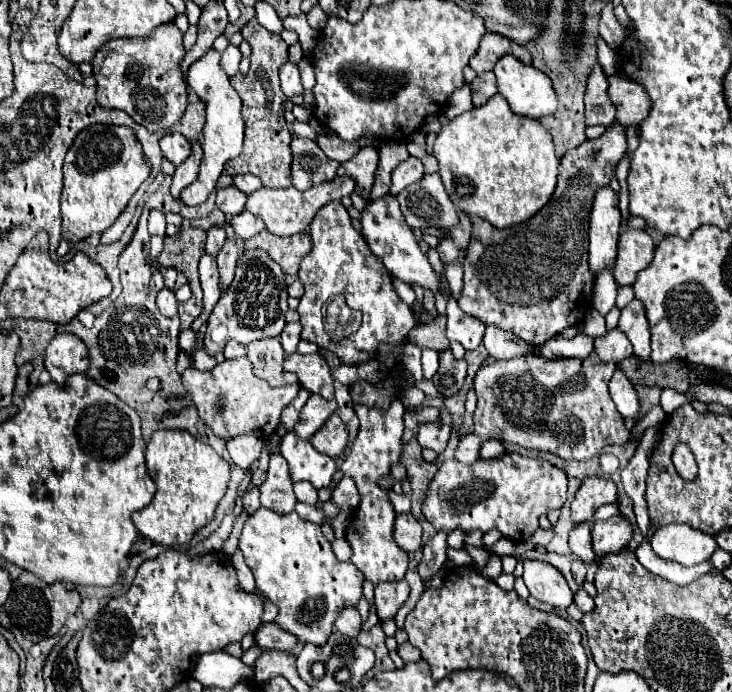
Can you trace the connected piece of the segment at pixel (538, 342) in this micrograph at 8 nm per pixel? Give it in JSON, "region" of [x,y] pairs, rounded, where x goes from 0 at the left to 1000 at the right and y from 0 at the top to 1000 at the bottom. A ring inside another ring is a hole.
{"region":[[[840,175],[821,198],[799,201],[766,227],[761,273],[731,314],[693,331],[676,331],[663,316],[646,314],[624,441],[663,470],[695,478],[728,501],[739,501],[777,470],[796,464],[799,449],[807,444],[813,409],[813,397],[802,380],[802,331],[810,282],[818,270],[832,267],[854,218],[854,184]]]}

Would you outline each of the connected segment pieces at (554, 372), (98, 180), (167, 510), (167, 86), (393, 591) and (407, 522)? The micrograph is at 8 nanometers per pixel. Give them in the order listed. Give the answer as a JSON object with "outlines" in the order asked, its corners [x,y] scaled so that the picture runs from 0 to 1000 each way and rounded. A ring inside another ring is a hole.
{"outlines":[[[[816,510],[802,519],[745,519],[739,513],[704,516],[695,522],[671,522],[649,542],[654,574],[646,597],[649,623],[627,637],[622,660],[643,672],[654,663],[657,640],[679,634],[720,649],[753,652],[769,663],[807,663],[829,643],[854,643],[862,626],[851,617],[837,579],[832,579],[829,553],[840,527],[824,525]]],[[[124,181],[113,186],[89,224],[86,238],[86,342],[81,368],[89,368],[102,351],[127,337],[141,337],[168,308],[182,279],[204,256],[204,238],[198,233],[193,207],[176,184],[160,181]]],[[[236,620],[209,626],[209,632],[201,643],[198,669],[201,669],[206,692],[214,701],[214,712],[212,712],[204,733],[198,733],[193,738],[184,738],[179,744],[182,759],[190,764],[190,770],[195,776],[201,776],[201,779],[206,779],[209,785],[217,785],[217,788],[258,785],[264,779],[264,773],[291,750],[294,733],[296,733],[296,727],[302,724],[302,718],[307,715],[307,707],[310,707],[313,672],[283,640],[266,634],[258,623],[236,623]]],[[[217,36],[198,53],[168,53],[146,59],[127,85],[127,108],[133,117],[133,149],[141,158],[163,158],[176,163],[182,175],[201,189],[225,189],[253,163],[255,120],[245,100],[253,79],[250,48],[236,36]]],[[[540,840],[540,842],[515,842],[512,845],[512,874],[515,889],[520,897],[537,895],[542,880],[556,868],[559,863],[559,845],[556,840]]],[[[561,741],[542,744],[537,776],[540,776],[542,788],[548,793],[553,793],[556,799],[572,796],[578,790],[578,785],[575,785],[575,759],[570,756],[570,750]]]]}

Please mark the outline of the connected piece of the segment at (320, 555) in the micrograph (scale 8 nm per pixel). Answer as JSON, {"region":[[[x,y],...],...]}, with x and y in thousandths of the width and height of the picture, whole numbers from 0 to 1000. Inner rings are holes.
{"region":[[[354,733],[332,759],[327,793],[348,831],[354,854],[381,880],[376,900],[403,918],[408,929],[444,932],[460,889],[474,877],[485,877],[496,863],[496,828],[480,811],[463,811],[439,762],[411,750],[403,738],[378,744]]]}

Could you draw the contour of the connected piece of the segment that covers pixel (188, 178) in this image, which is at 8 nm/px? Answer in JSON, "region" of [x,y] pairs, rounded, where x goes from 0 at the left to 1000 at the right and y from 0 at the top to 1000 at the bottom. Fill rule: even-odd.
{"region":[[[258,204],[261,207],[261,224],[239,244],[236,250],[236,264],[234,264],[234,282],[242,288],[245,279],[269,256],[269,244],[277,227],[277,215],[272,204]]]}

